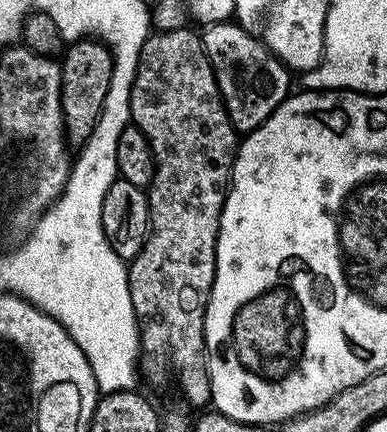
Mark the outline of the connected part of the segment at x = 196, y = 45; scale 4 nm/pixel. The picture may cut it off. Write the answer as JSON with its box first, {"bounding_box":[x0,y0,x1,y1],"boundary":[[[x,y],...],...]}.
{"bounding_box":[126,27,240,408],"boundary":[[[181,27],[151,34],[140,53],[136,81],[132,85],[130,118],[133,126],[139,127],[152,145],[154,180],[148,188],[150,233],[140,253],[129,260],[126,276],[132,293],[132,309],[138,318],[141,374],[145,378],[147,375],[150,379],[162,379],[171,367],[178,374],[178,383],[186,394],[185,402],[194,408],[211,402],[204,317],[216,273],[218,226],[240,139],[222,104],[222,94],[199,32],[190,30]]]}

